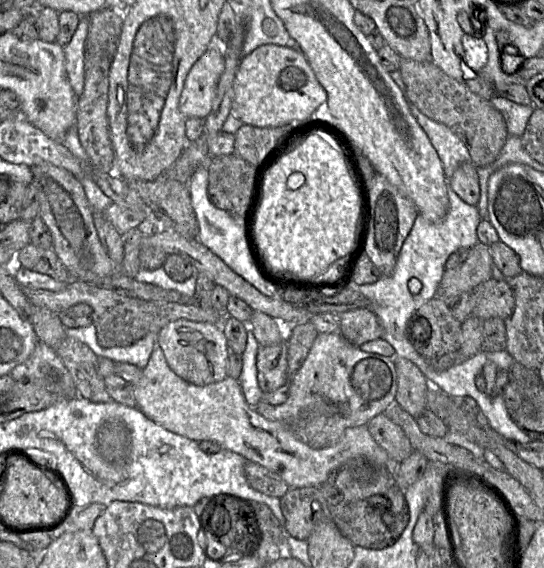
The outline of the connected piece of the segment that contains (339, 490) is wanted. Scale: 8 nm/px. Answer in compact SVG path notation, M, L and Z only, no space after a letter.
M364 457L348 460L334 470L319 487L326 499L331 521L354 546L368 549L388 548L400 538L408 524L409 509L404 490L398 487L385 467L370 462Z

